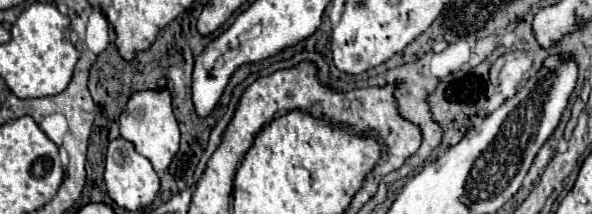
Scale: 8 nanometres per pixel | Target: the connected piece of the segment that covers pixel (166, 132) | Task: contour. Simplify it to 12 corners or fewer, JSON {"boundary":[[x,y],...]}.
{"boundary":[[168,89],[134,93],[120,135],[168,169],[180,131]]}

